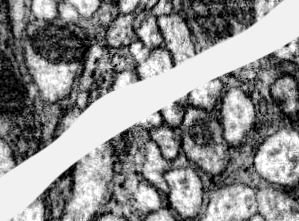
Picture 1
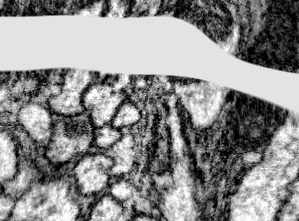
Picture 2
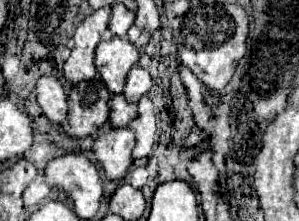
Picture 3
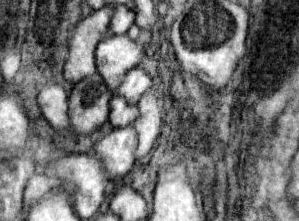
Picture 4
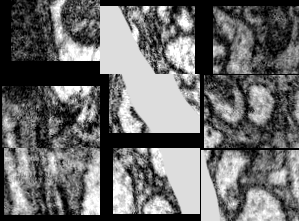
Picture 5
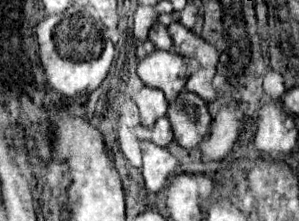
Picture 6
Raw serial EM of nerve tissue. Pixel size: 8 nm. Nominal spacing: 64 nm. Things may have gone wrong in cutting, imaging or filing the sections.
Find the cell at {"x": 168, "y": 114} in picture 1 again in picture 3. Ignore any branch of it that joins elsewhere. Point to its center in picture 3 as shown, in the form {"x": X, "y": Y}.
{"x": 114, "y": 57}

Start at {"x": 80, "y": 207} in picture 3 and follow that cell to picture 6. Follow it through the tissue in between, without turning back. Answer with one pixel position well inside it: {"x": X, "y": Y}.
{"x": 183, "y": 198}

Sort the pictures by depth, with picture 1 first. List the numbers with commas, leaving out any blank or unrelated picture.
1, 2, 3, 4, 5, 6

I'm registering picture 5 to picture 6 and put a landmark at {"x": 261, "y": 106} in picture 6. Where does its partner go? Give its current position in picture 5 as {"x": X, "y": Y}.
{"x": 289, "y": 82}

